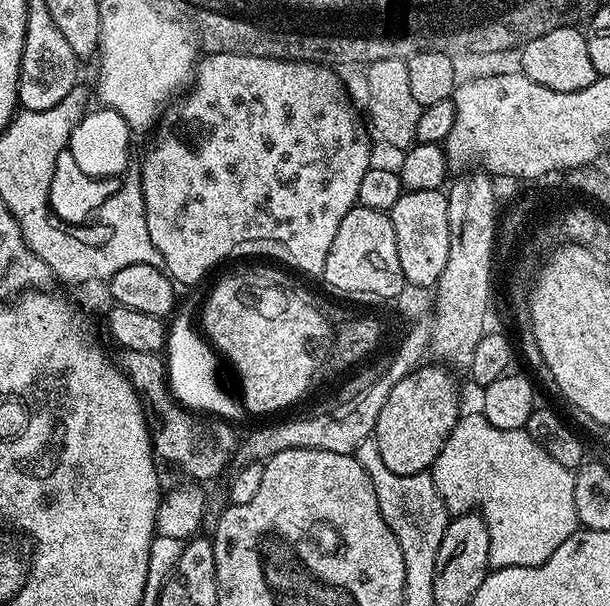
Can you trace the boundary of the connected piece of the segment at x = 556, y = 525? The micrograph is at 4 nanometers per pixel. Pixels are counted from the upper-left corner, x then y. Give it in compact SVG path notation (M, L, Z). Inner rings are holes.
M464 414L457 420L454 430L446 438L438 458L430 469L434 486L437 487L449 513L463 514L469 511L468 484L474 483L480 468L487 466L488 456L492 456L492 497L485 502L485 509L483 508L490 517L488 563L493 569L538 568L557 555L555 552L575 534L576 528L578 532L574 506L575 471L562 466L562 462L554 462L554 458L550 458L550 454L546 454L546 450L542 450L542 446L538 446L538 442L534 442L534 438L530 438L530 434L524 428L498 430L498 426L494 426L482 414Z

